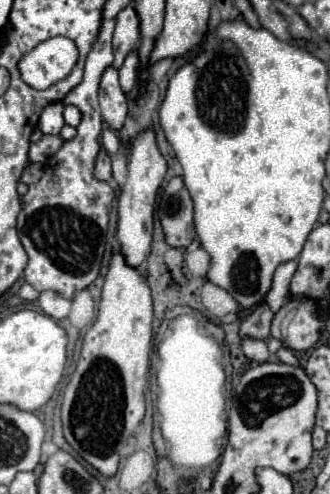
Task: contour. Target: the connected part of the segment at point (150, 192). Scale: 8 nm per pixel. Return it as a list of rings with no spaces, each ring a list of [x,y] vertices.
[[[148,128],[138,134],[128,160],[128,180],[118,198],[118,244],[126,264],[138,268],[150,256],[152,232],[154,232],[154,206],[156,194],[166,176],[166,160],[162,158],[154,132]]]

